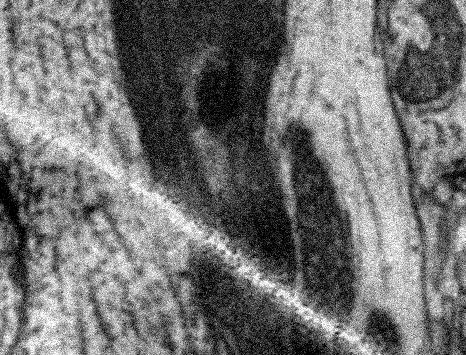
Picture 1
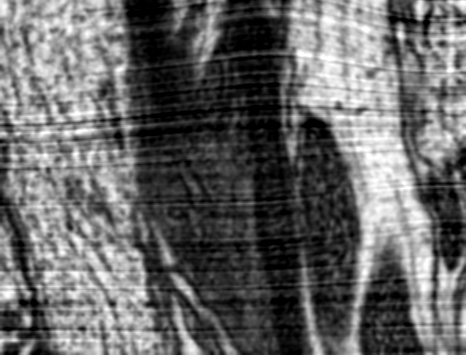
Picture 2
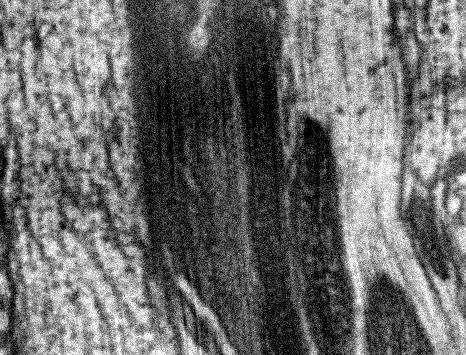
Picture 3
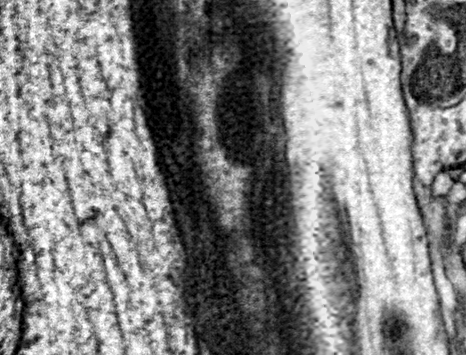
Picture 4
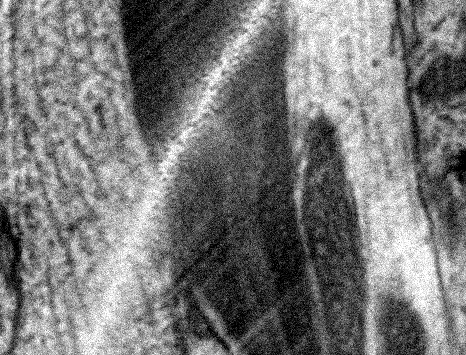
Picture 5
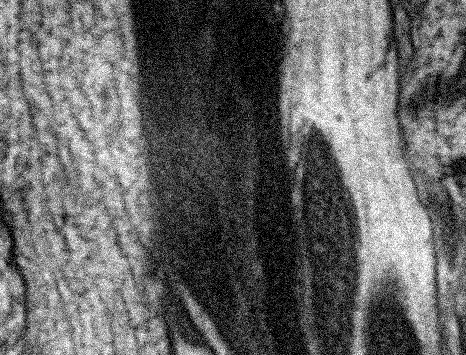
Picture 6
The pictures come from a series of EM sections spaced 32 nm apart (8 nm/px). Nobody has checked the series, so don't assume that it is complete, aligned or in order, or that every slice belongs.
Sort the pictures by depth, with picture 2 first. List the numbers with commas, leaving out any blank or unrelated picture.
2, 3, 6, 5, 1, 4

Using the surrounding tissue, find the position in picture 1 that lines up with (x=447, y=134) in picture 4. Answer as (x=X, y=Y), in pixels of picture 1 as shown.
(x=444, y=141)

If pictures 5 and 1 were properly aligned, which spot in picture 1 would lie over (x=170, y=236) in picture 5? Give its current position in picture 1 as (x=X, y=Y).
(x=187, y=252)

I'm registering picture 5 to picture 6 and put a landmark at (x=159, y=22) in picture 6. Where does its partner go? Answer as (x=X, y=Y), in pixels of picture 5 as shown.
(x=148, y=30)

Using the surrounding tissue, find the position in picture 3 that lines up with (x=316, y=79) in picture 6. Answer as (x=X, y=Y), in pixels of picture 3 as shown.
(x=314, y=77)

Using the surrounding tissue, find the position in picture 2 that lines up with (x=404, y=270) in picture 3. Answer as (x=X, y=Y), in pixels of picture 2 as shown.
(x=414, y=259)

